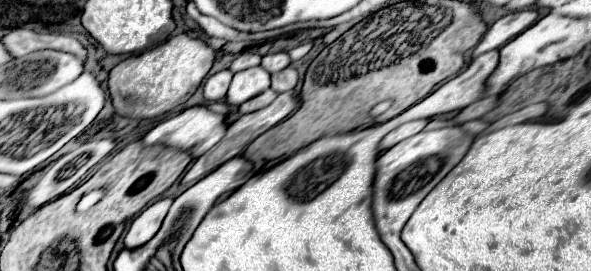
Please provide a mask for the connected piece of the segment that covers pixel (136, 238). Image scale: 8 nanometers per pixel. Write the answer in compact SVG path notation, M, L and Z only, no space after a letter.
M164 197L164 199L158 199L156 203L152 203L150 207L146 207L130 225L126 237L124 237L124 245L128 249L136 249L140 245L144 245L162 225L168 209L172 205L172 199L170 197Z

